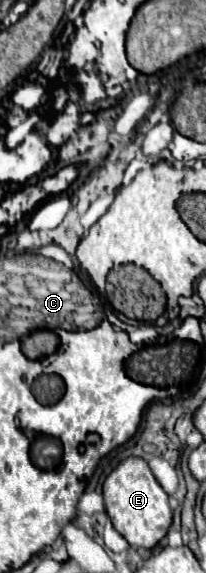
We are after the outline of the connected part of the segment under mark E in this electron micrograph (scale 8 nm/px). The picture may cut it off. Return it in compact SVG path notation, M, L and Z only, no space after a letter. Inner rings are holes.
M129 457L111 471L103 483L103 497L113 527L125 537L131 547L153 549L167 535L167 529L173 521L169 495L157 483L149 465L141 457Z

